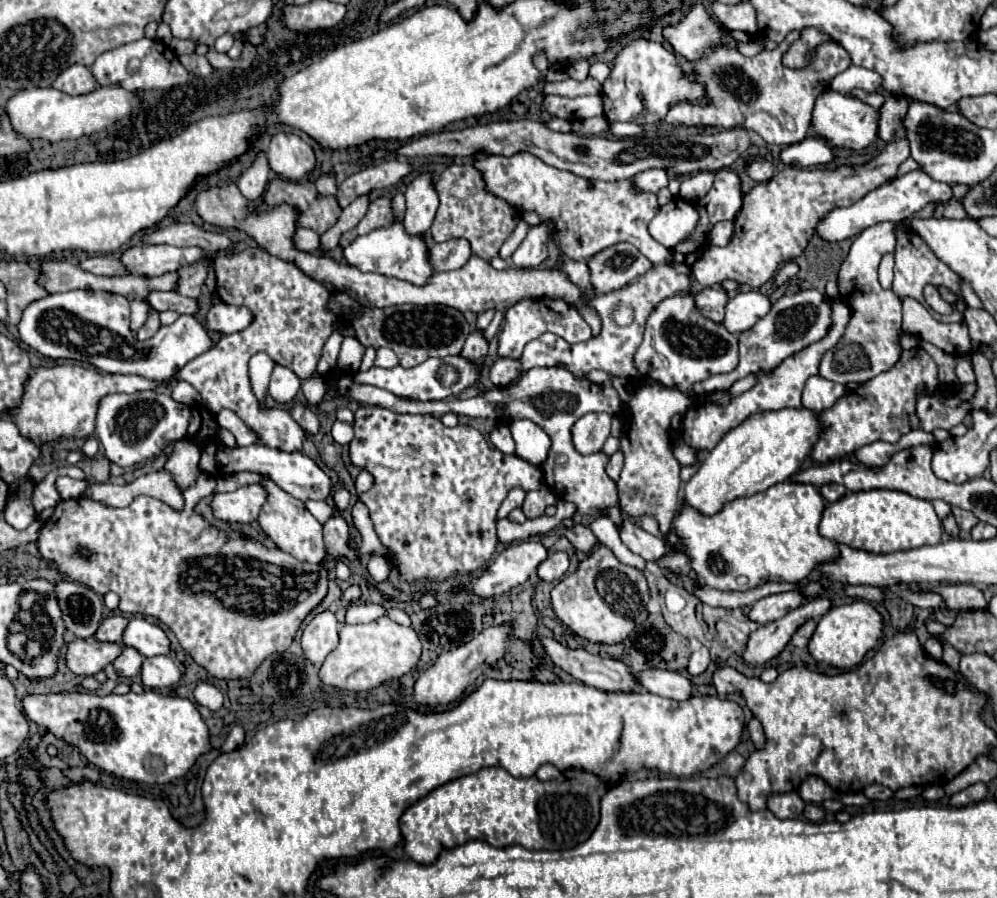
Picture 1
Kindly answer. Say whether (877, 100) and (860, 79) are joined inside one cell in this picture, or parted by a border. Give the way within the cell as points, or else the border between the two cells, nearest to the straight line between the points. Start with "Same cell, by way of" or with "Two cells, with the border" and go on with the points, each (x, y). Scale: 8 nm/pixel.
Two cells, with the border (850, 95), (853, 90), (860, 90), (869, 94), (877, 92)

